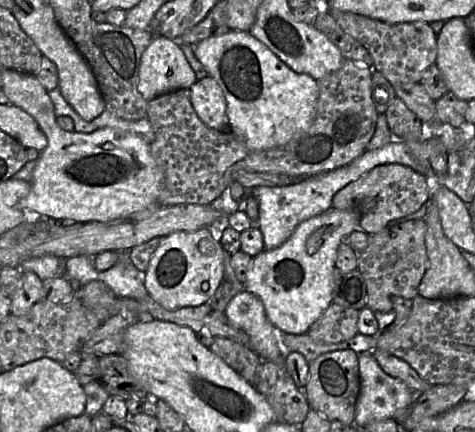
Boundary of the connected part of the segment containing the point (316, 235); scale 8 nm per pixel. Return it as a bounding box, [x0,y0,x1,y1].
[245,208,360,334]

